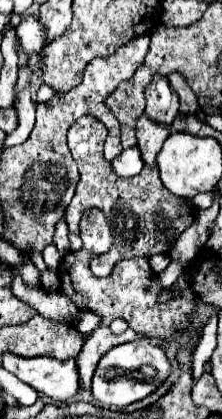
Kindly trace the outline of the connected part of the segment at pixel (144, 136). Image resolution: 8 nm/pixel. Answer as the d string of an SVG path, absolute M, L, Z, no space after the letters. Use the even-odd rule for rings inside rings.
M142 113L136 123L136 135L138 135L138 149L142 151L144 163L156 167L156 155L164 145L166 137L170 135L168 125L160 125L152 121L146 113Z

